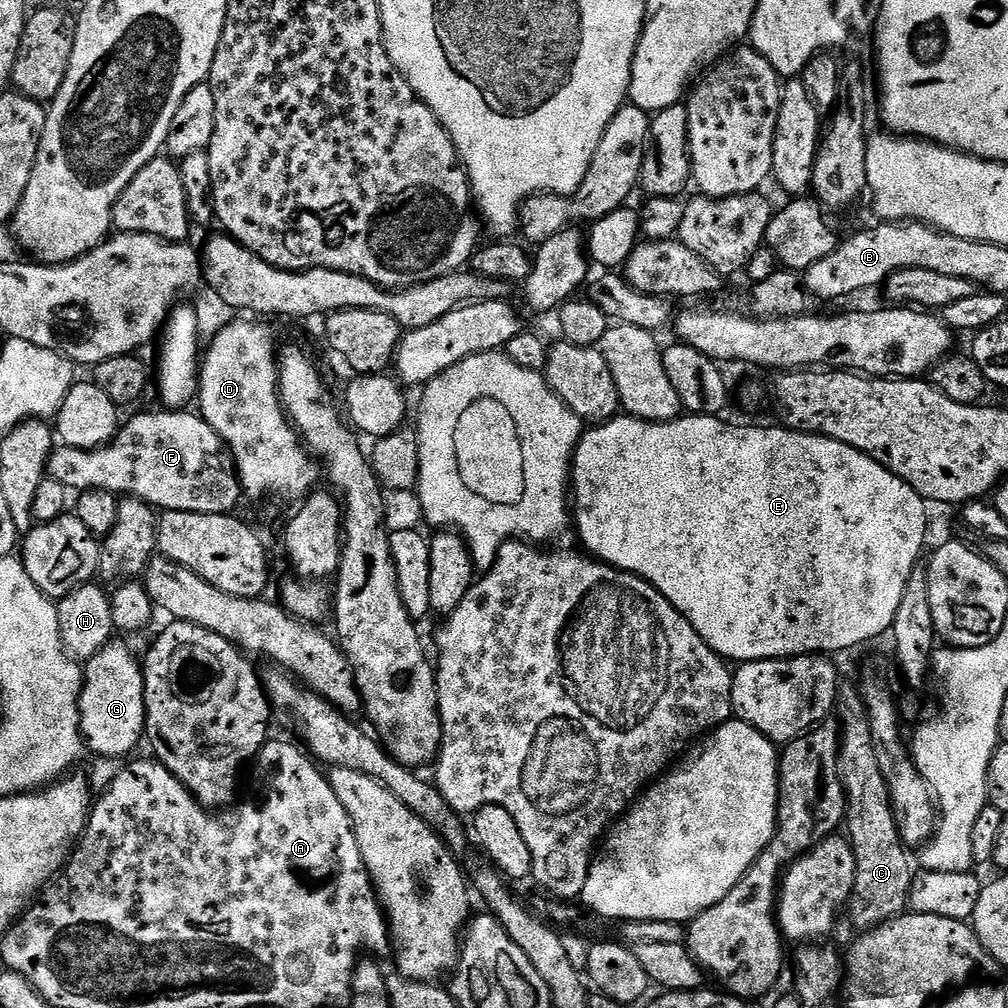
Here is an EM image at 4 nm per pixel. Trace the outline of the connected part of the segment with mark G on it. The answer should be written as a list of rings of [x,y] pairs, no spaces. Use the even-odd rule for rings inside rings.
[[[118,640],[109,641],[98,654],[85,661],[77,699],[80,735],[94,756],[121,759],[143,741],[145,730],[144,673],[131,650]]]

